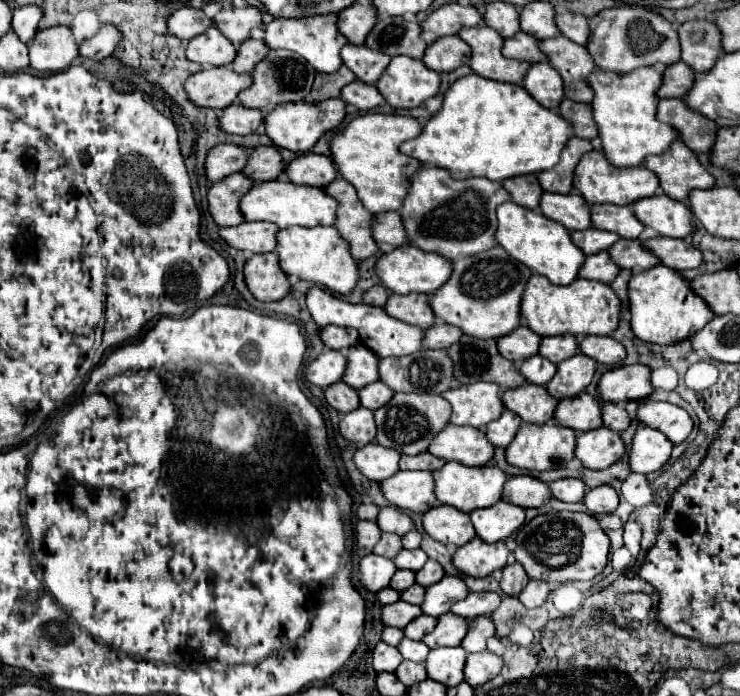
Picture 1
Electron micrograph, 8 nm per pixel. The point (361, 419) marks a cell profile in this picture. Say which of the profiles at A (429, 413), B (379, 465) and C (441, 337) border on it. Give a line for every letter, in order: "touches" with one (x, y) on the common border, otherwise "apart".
A: touches (375, 426)
B: touches (366, 443)
C: apart

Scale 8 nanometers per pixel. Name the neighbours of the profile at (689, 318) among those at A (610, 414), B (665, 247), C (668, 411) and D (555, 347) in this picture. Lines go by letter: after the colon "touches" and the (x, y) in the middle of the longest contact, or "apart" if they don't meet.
A: apart
B: touches (670, 267)
C: apart
D: apart

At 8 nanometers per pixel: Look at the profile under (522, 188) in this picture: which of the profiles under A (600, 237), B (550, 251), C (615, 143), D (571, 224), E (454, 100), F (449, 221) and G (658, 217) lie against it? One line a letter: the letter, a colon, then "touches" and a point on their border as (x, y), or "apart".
A: apart
B: touches (522, 206)
C: apart
D: touches (539, 200)
E: touches (518, 175)
F: touches (505, 189)
G: apart

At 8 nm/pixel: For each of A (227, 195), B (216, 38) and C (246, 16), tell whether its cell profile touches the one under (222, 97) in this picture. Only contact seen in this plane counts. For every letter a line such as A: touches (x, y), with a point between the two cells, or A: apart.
A: apart
B: touches (215, 66)
C: apart

